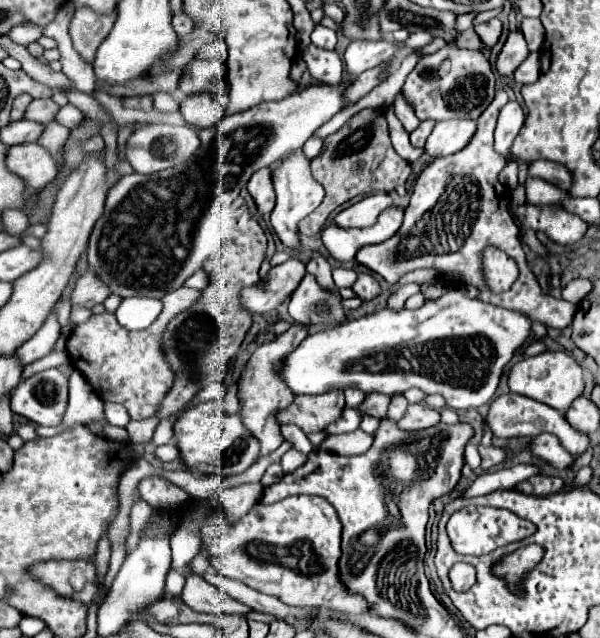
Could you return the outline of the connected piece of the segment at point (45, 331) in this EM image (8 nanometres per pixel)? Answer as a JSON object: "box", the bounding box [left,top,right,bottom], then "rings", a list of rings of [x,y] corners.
{"box":[18,308,60,364],"rings":[[[54,308],[50,312],[50,316],[46,318],[44,326],[34,334],[34,338],[30,338],[24,346],[18,348],[20,360],[24,364],[30,364],[30,362],[50,354],[58,336],[60,336],[60,324],[58,324],[58,318],[56,318],[56,308]]]}

